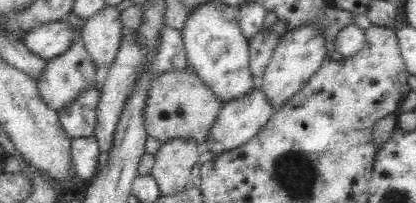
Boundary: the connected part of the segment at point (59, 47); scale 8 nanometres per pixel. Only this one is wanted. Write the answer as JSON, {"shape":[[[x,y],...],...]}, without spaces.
{"shape":[[[51,21],[26,31],[20,39],[31,55],[47,60],[61,56],[69,48],[73,35],[66,22]]]}

